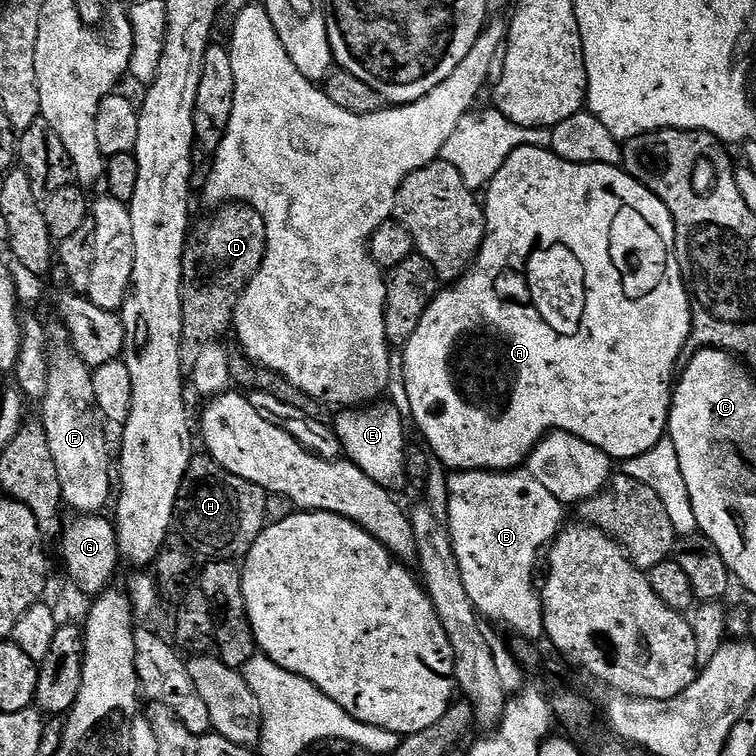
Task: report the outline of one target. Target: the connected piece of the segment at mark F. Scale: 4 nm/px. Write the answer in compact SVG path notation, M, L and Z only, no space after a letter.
M63 327L51 329L50 344L48 385L39 419L50 442L54 466L58 466L58 482L62 482L64 504L72 507L76 514L100 514L107 504L109 507L114 492L114 464L108 461L105 425L96 411L92 369L85 366L80 355L73 350Z

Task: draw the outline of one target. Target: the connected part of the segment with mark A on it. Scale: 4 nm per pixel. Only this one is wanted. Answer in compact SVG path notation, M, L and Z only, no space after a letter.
M515 148L514 151L502 162L498 174L488 183L489 198L486 201L484 209L484 241L480 247L479 254L472 261L471 268L445 290L437 291L426 314L422 314L422 322L418 322L418 330L414 330L414 338L405 344L402 349L404 355L404 392L406 403L413 410L411 423L416 424L418 431L424 435L424 440L428 443L428 448L433 457L439 460L444 468L455 470L457 472L511 472L519 469L527 461L532 449L535 448L539 440L544 439L550 432L569 432L583 440L598 442L600 448L611 456L613 461L623 462L630 458L638 458L638 454L646 454L657 444L659 440L665 439L668 426L668 409L672 406L672 393L674 391L674 373L677 371L676 359L681 359L684 351L684 344L688 341L688 335L692 329L692 311L686 302L686 293L684 291L684 279L680 276L676 266L676 221L673 220L670 210L654 193L625 172L620 166L606 166L605 164L575 164L566 162L558 158L551 150L546 148Z

